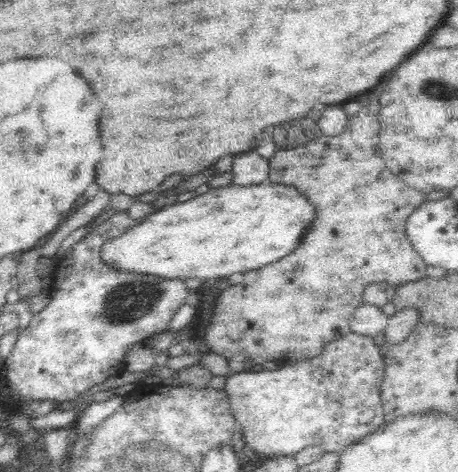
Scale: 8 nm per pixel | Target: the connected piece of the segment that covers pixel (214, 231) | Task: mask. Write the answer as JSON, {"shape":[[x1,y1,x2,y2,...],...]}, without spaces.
{"shape":[[270,183,257,186,227,185,209,189,203,195,185,202,175,202,149,214,148,218,124,231,123,235,105,242,100,251,100,260,115,271,157,275,161,279,227,278,233,273,261,269,267,263,289,255,301,243,315,217,314,207,293,186]]}

